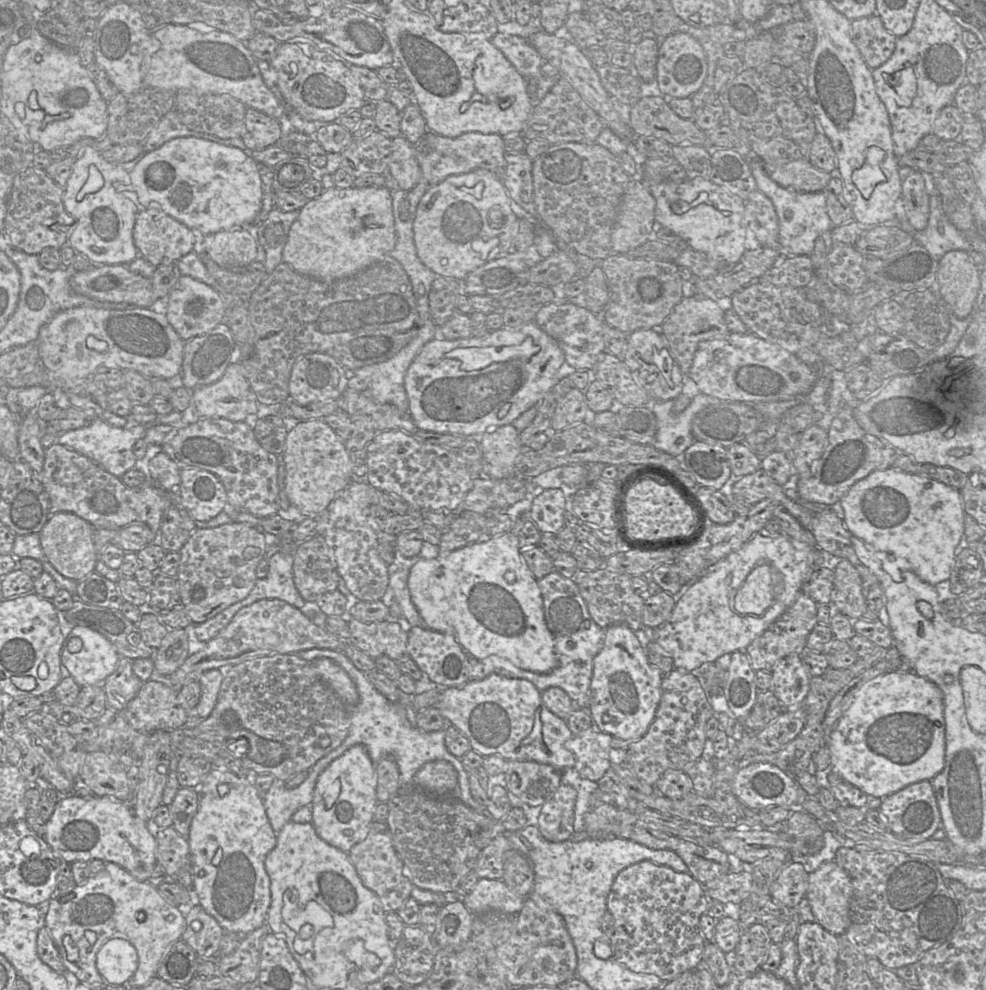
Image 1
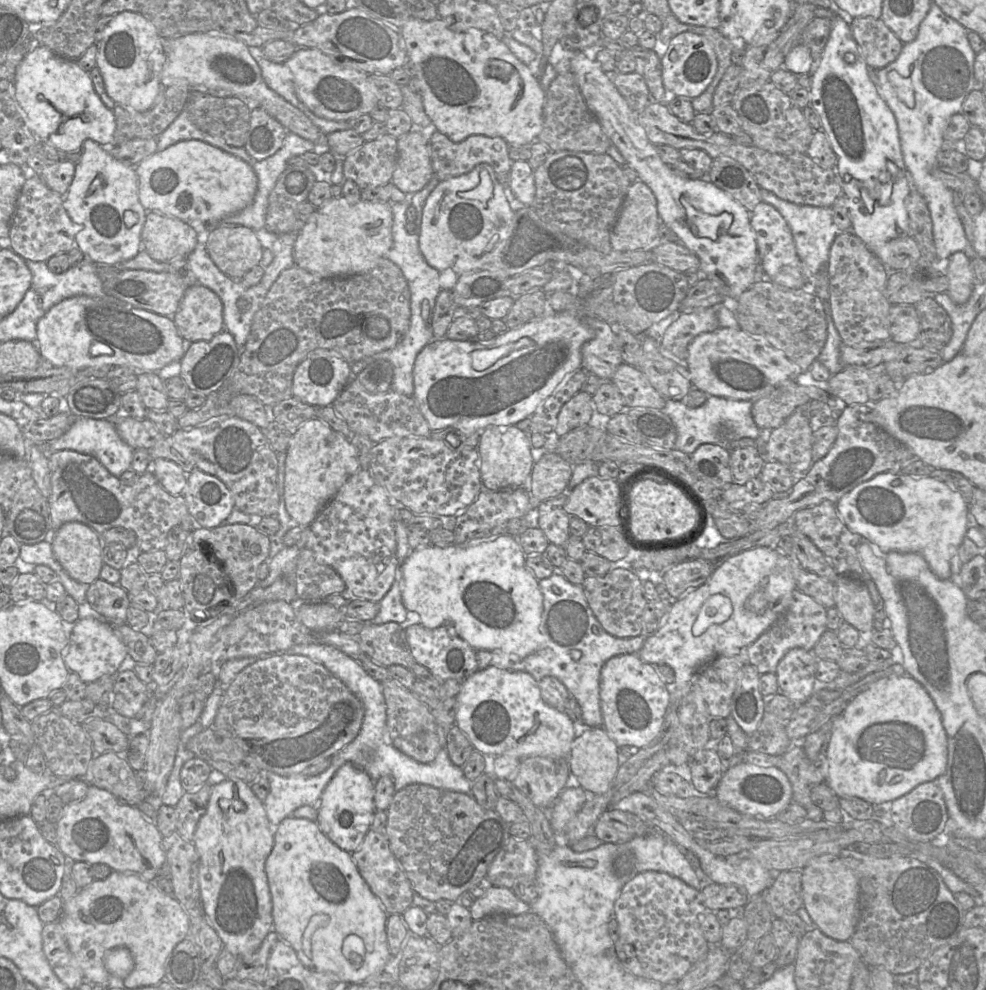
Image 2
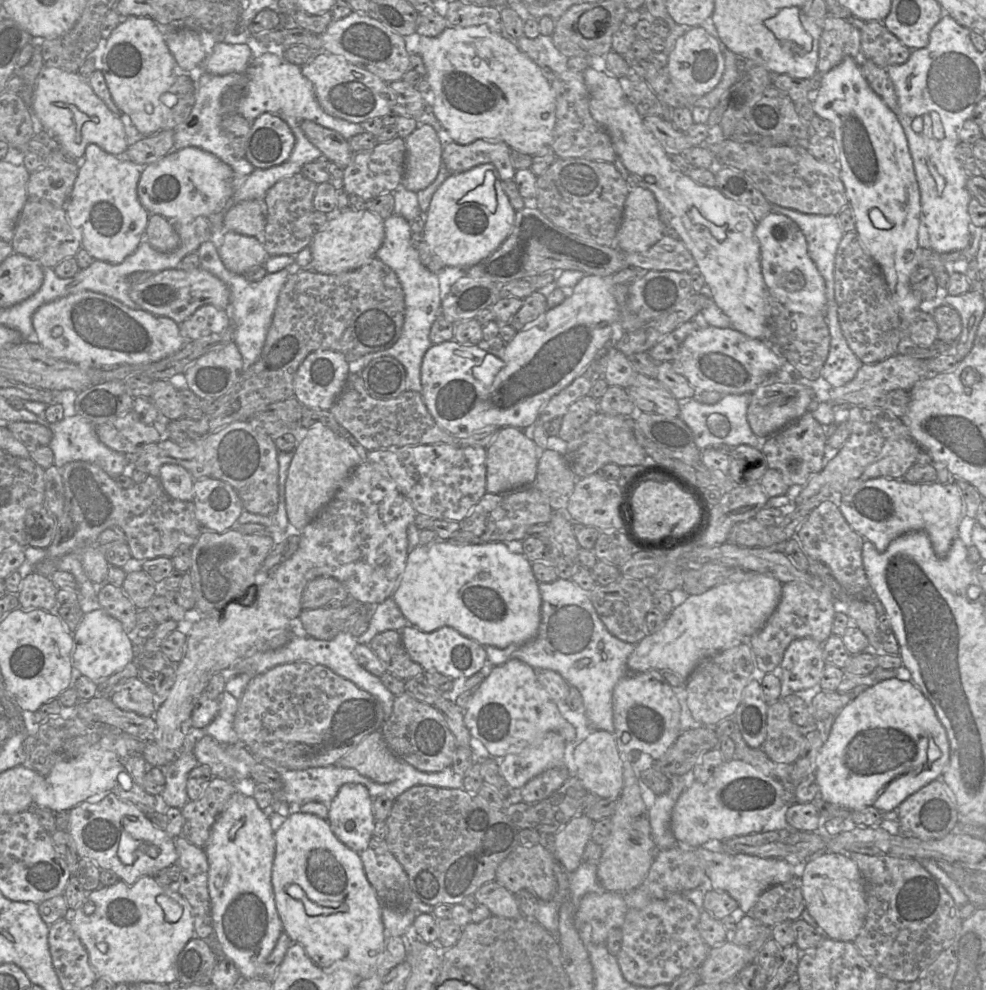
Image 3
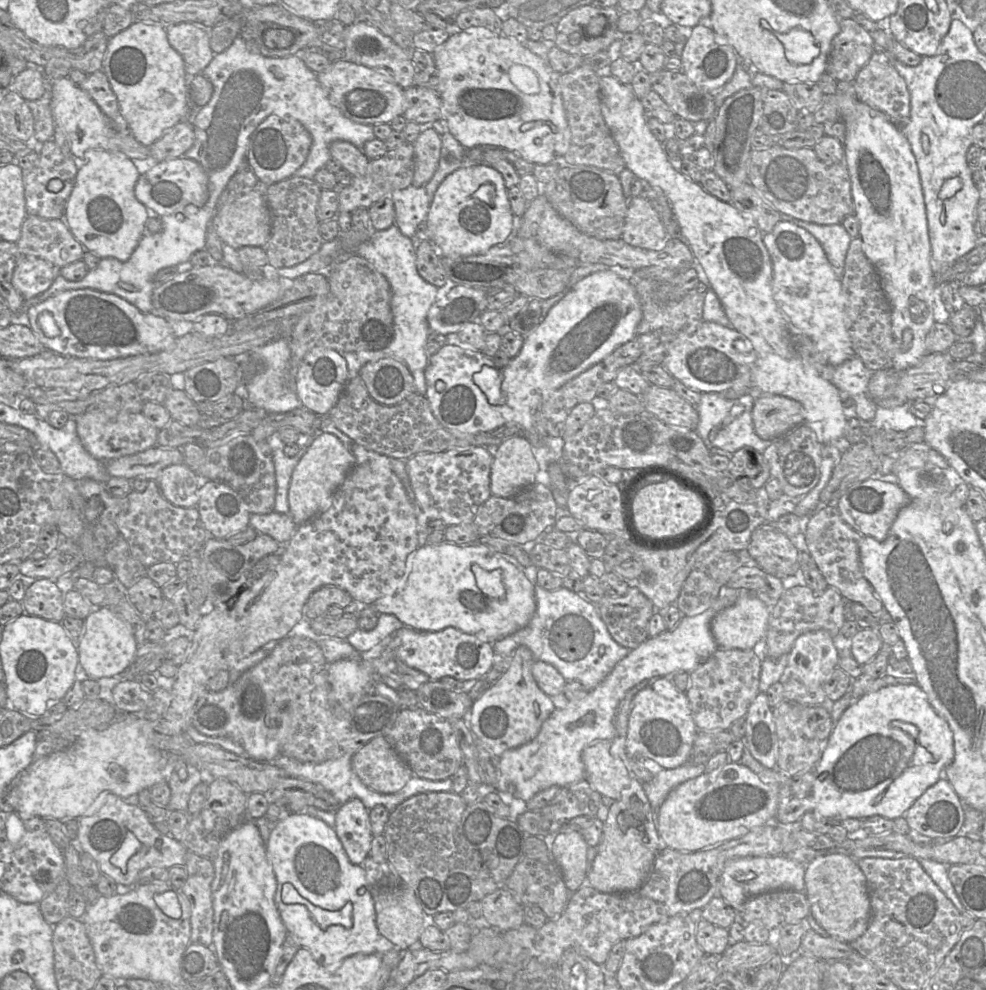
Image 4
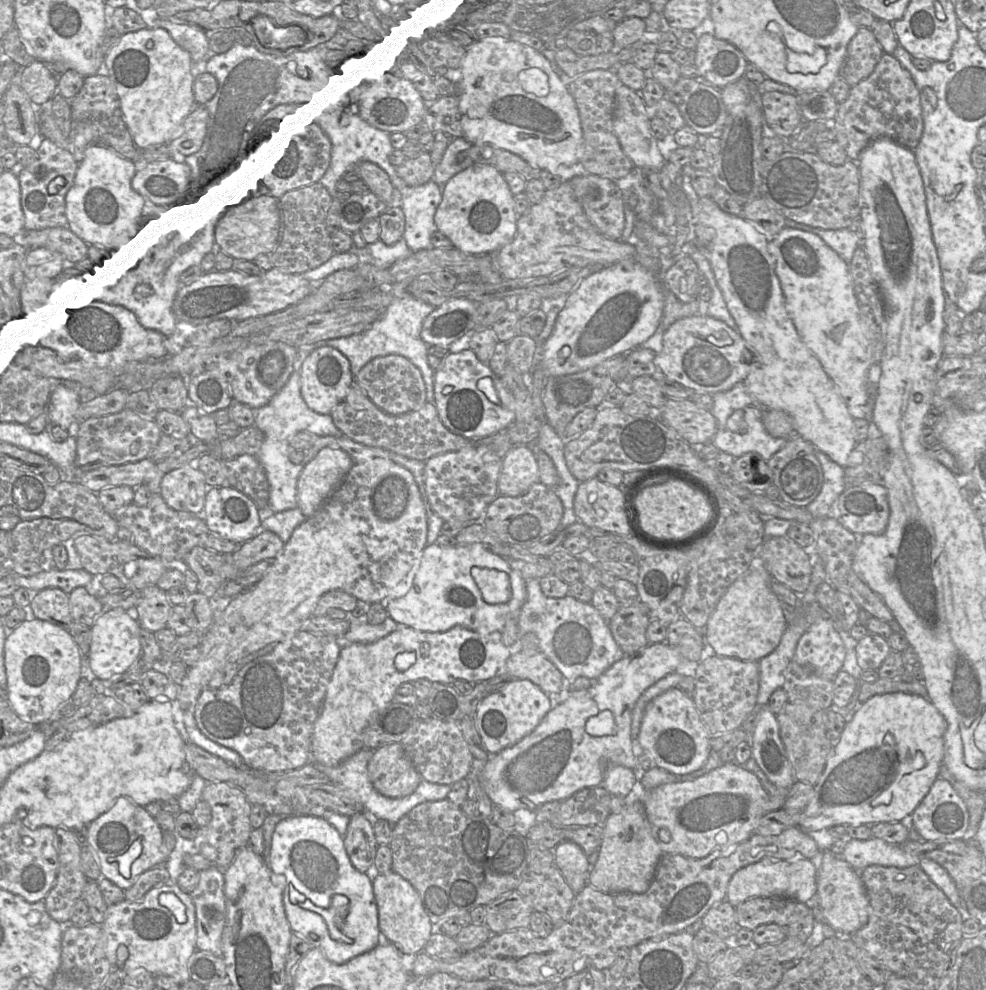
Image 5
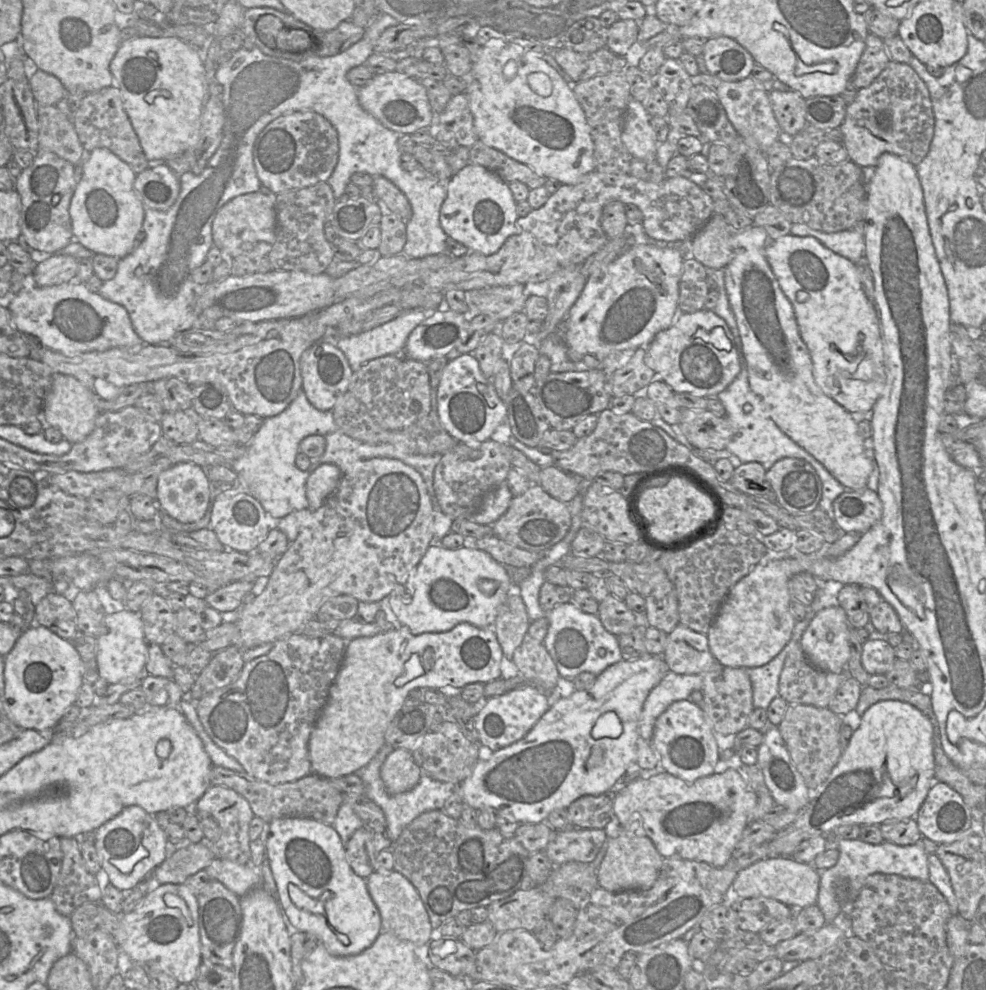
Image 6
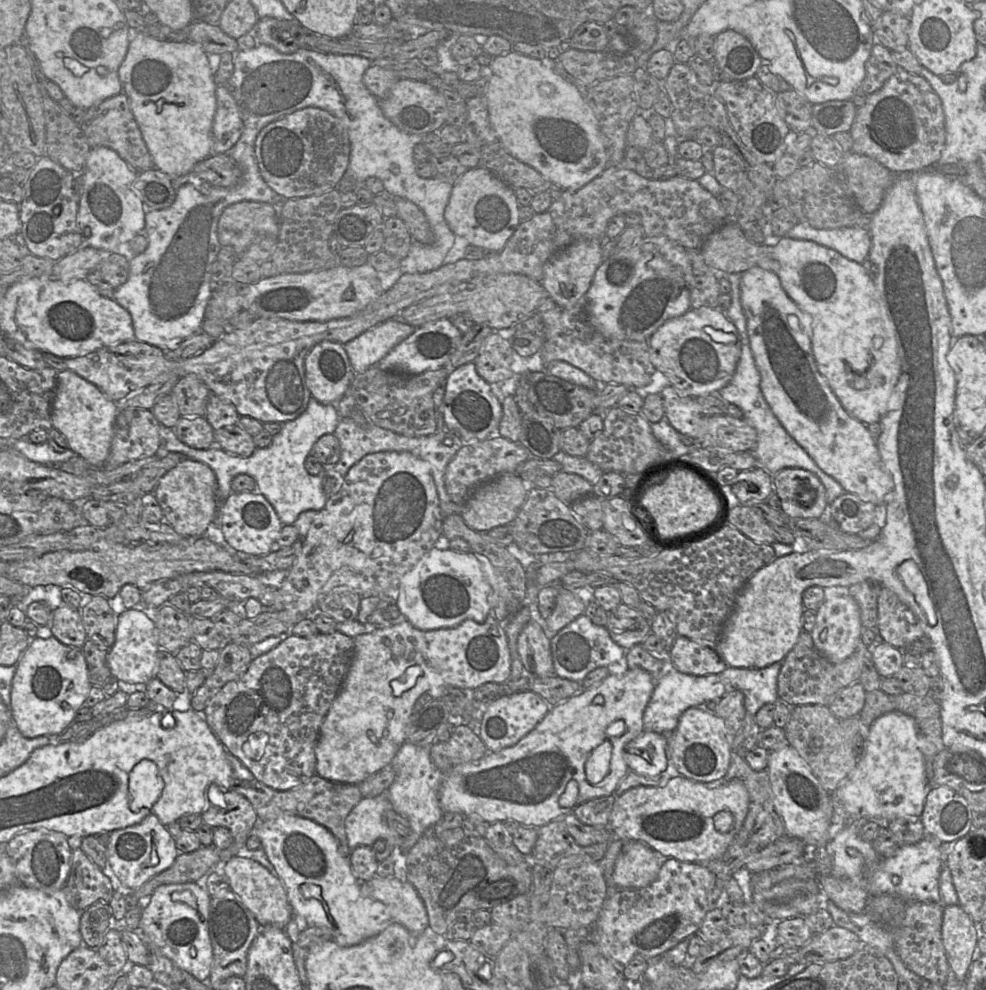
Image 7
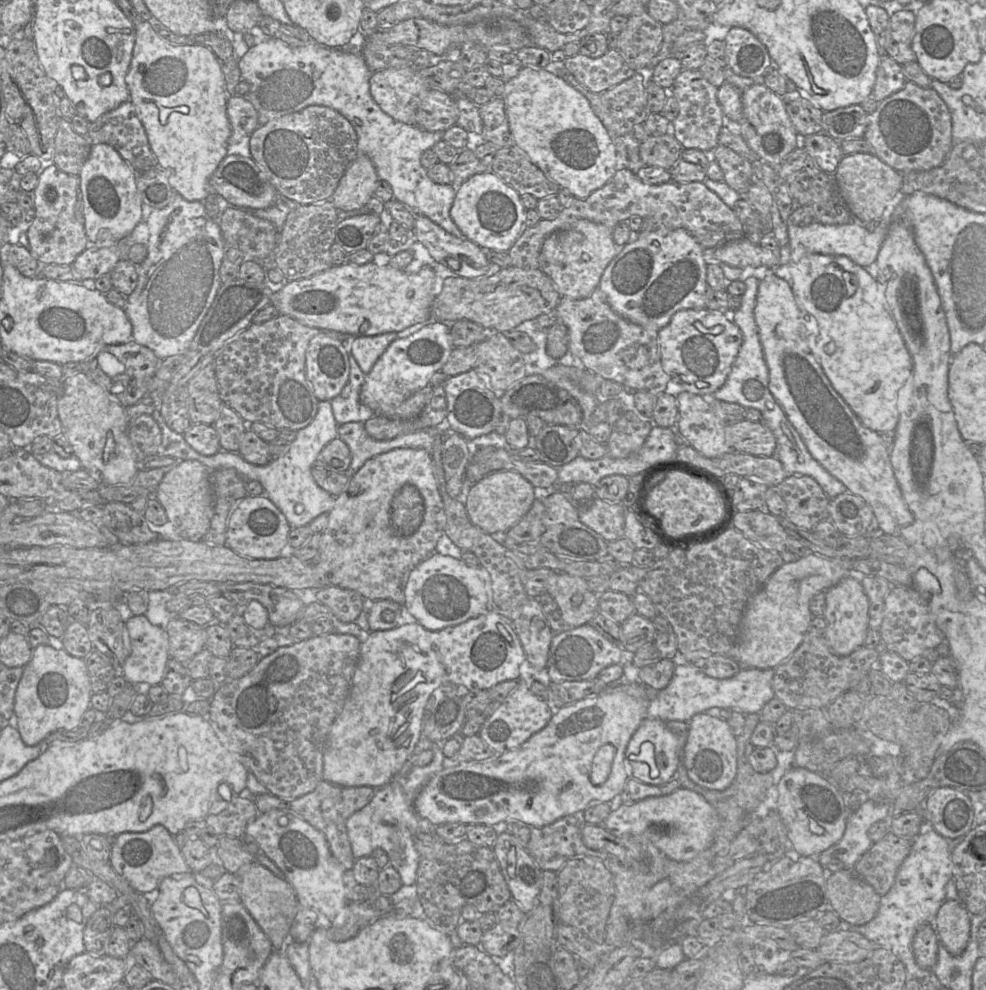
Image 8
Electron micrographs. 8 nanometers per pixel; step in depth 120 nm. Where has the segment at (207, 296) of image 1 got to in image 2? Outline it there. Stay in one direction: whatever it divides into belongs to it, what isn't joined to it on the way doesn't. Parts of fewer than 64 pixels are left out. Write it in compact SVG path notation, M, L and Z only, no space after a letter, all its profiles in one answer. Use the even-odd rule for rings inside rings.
M192 283L173 315L173 321L187 342L211 340L224 330L222 300L211 289Z

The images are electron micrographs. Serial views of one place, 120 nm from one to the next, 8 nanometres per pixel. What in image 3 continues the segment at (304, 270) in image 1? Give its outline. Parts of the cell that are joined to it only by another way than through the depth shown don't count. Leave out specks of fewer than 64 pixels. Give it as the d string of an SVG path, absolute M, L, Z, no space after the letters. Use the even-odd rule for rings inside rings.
M351 208L336 212L329 216L324 228L314 233L310 244L311 262L310 268L323 274L338 274L361 267L375 254L385 237L384 220L376 213L367 209L355 211Z

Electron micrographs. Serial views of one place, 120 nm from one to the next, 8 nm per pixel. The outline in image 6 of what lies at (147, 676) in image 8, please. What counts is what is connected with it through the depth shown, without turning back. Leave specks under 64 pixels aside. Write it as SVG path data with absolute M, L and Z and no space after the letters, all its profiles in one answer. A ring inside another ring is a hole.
M125 609L120 612L106 614L107 633L96 639L97 666L100 678L109 684L119 683L127 678L141 678L145 673L148 642L144 636L143 621L139 612Z

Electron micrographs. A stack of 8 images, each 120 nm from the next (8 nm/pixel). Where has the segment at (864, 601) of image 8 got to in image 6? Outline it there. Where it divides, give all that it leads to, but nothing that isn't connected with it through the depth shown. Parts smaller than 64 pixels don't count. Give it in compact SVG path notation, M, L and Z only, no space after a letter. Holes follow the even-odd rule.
M840 605L813 615L800 646L807 660L820 670L841 673L850 658L848 618Z

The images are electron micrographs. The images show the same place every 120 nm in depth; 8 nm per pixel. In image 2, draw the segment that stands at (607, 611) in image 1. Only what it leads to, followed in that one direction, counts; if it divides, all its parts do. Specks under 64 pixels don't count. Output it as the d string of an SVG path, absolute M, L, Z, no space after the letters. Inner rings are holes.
M613 567L603 576L586 576L582 588L593 614L605 631L618 638L632 638L644 633L643 613L647 600L642 580L632 571Z

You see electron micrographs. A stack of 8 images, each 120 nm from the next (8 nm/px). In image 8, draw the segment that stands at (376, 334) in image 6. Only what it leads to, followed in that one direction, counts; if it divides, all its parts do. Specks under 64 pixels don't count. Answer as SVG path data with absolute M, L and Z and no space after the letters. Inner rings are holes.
M398 332L375 336L356 336L352 342L352 354L361 370L367 375L388 346L397 339Z

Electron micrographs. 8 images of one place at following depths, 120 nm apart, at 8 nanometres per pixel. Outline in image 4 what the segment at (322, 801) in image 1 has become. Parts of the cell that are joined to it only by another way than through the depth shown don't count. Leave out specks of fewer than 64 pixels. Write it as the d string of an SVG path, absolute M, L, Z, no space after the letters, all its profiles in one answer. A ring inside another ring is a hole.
M359 799L339 806L335 812L335 832L349 861L361 865L369 856L373 838L369 810Z

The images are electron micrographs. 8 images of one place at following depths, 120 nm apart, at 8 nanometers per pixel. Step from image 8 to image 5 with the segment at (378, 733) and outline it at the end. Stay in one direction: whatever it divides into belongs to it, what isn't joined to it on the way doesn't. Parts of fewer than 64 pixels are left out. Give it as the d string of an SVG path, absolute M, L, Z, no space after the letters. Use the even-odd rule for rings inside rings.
M399 626L373 643L342 643L342 648L326 689L326 695L314 724L311 737L311 762L335 767L361 749L361 734L372 716L390 704L397 688L404 682L426 679L432 683L453 684L457 680L470 683L487 681L498 673L493 634L480 634L455 626L445 632L418 631Z

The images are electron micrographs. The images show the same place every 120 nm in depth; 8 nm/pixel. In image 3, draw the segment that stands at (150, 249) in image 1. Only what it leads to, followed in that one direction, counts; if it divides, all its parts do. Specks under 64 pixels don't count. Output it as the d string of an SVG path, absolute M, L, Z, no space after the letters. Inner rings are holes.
M150 214L144 239L160 252L171 252L180 244L174 222L159 214Z

